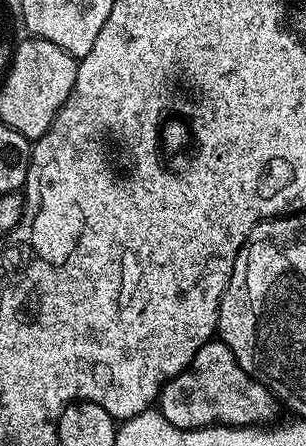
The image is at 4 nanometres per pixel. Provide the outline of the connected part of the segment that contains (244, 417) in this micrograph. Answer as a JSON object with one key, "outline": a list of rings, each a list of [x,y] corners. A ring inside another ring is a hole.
{"outline":[[[212,338],[189,362],[189,366],[181,374],[167,382],[159,392],[157,410],[175,428],[209,428],[212,426],[226,426],[229,428],[250,428],[252,426],[267,426],[275,416],[277,401],[275,395],[261,382],[257,382],[237,362],[233,350],[225,346],[222,340]]]}

